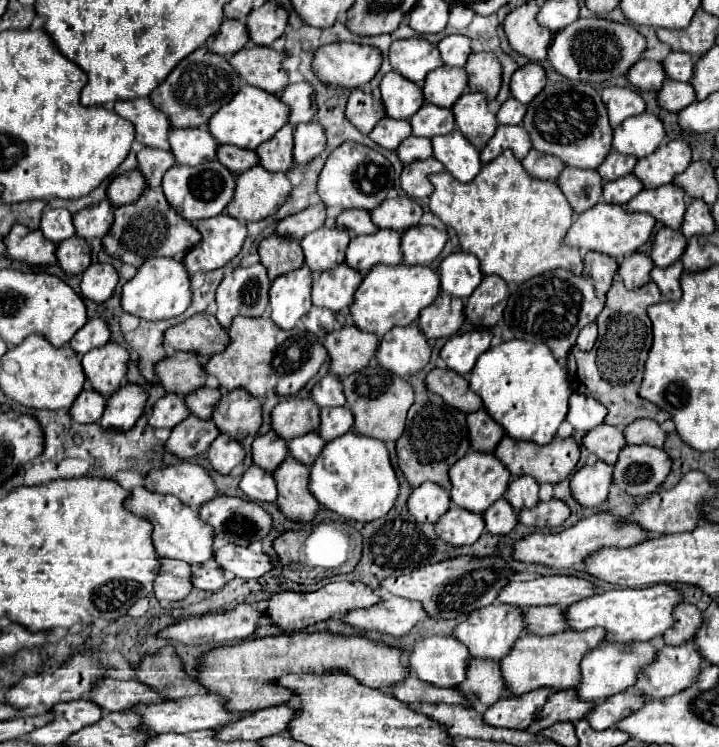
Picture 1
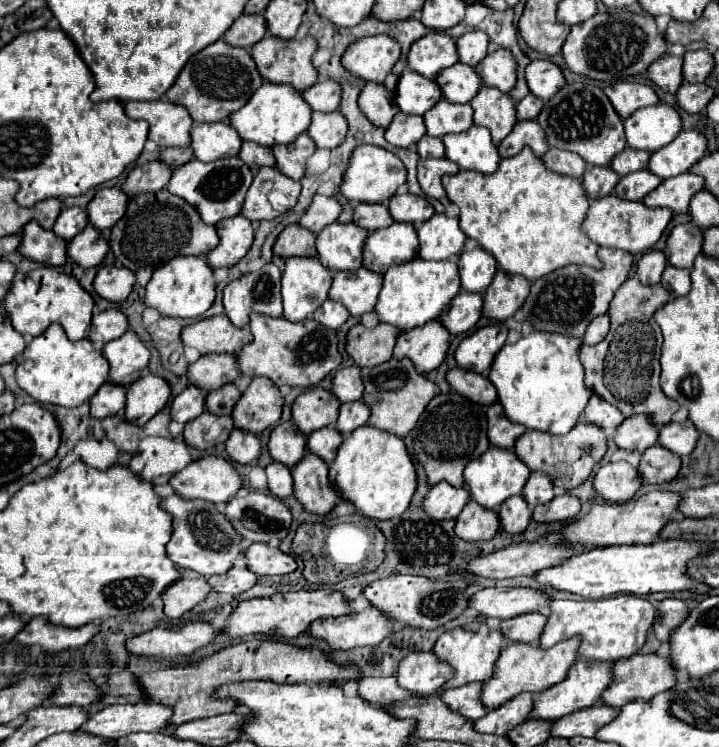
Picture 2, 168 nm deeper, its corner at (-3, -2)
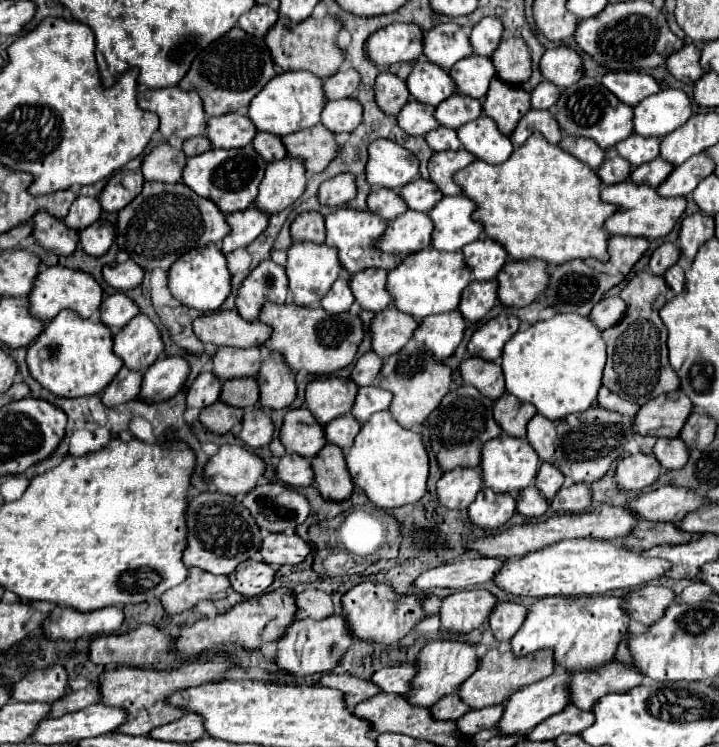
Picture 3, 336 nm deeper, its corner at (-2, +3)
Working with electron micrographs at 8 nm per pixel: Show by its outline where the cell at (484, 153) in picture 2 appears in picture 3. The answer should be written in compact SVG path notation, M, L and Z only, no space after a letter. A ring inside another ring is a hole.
M483 115L457 129L457 137L463 149L473 153L475 159L481 159L491 165L503 163L513 153L513 145L509 137L501 135L493 125L493 121Z

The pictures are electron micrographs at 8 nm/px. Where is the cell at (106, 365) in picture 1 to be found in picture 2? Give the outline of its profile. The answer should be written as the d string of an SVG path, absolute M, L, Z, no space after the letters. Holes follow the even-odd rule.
M128 330L124 336L104 344L104 356L110 362L110 380L128 388L142 370L148 368L148 346Z

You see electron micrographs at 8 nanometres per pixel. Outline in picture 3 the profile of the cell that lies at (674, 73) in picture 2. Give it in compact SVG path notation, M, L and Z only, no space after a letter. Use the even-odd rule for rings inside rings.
M687 43L665 59L665 67L675 79L683 83L695 83L703 75L703 69L699 67L699 49Z

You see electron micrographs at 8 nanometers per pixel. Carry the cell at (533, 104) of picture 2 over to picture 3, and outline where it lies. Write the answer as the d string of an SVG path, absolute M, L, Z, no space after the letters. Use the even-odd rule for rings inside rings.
M541 81L531 91L531 109L551 109L559 97L559 89L549 81Z

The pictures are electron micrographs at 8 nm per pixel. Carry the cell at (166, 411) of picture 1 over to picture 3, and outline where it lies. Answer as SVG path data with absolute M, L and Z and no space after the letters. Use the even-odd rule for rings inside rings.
M199 373L199 377L193 381L193 385L187 391L187 407L209 407L219 399L221 383L213 373Z

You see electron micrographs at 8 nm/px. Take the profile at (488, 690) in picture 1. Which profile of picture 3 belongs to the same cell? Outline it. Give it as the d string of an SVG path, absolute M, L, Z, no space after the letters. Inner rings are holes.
M457 693L445 695L431 709L433 709L433 717L437 717L437 719L453 719L453 721L457 721L459 717L463 717L465 713L471 711L471 707L465 701L461 701L461 697Z

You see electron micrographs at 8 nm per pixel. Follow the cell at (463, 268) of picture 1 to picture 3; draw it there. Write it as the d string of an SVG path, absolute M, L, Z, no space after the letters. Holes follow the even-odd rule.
M477 239L463 247L465 265L473 273L477 281L489 281L495 279L503 263L507 261L505 249L491 239Z

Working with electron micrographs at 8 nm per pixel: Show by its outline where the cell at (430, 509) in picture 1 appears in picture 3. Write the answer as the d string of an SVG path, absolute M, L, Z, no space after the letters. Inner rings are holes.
M455 469L437 481L437 499L447 509L467 509L479 489L481 473L477 469Z

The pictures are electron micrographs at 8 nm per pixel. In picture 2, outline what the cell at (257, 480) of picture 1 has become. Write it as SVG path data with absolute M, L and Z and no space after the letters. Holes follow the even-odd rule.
M272 462L266 466L266 474L268 474L268 488L272 496L286 498L292 494L294 486L292 486L292 472L288 466L282 466L280 462Z

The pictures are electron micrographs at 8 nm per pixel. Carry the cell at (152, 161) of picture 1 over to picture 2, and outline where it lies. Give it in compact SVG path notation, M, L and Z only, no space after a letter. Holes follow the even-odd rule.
M186 146L186 148L166 148L160 156L160 160L170 164L172 168L178 168L178 166L190 162L192 158L194 158L194 152L190 150L190 146Z

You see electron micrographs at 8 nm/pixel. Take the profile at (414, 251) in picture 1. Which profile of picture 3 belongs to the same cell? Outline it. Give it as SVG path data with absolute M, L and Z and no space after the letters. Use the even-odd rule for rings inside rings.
M465 195L443 197L429 213L433 221L431 247L441 251L461 251L467 243L483 235L481 223L471 219L475 203Z

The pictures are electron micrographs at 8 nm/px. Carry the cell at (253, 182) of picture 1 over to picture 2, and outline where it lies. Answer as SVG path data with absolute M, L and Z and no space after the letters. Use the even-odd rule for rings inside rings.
M260 168L240 214L248 220L272 220L298 202L300 188L300 182L282 176L278 168Z

